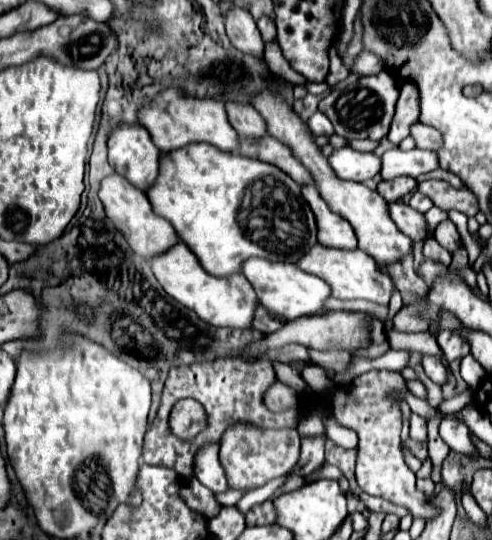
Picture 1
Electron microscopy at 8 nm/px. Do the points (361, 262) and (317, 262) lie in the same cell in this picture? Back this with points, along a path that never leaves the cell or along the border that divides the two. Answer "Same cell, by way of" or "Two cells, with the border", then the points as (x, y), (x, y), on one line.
Same cell, by way of (321, 257)

